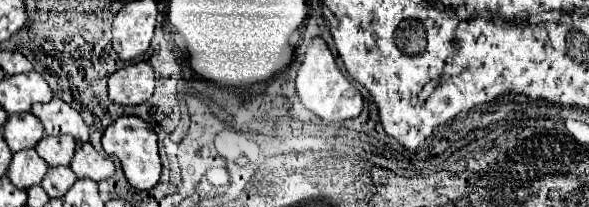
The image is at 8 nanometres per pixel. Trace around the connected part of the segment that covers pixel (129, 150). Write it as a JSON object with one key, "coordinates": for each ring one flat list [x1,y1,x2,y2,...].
{"coordinates":[[121,116,105,128,101,142,103,142,103,150,107,154,113,154,121,160,125,178,129,180,129,184,133,188,151,190,159,182,161,160,159,160,159,152,157,152,157,134,151,124,147,124,145,120,141,120,137,116]]}

